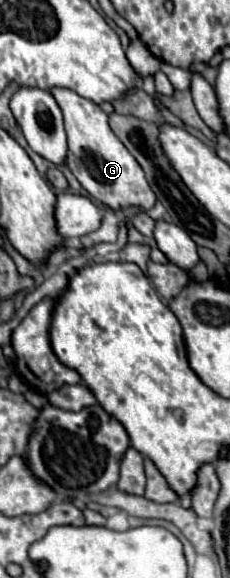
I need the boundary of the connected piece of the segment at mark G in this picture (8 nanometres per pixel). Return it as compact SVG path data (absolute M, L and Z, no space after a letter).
M56 88L50 90L56 98L62 114L68 136L68 168L78 178L82 188L100 204L118 212L122 208L138 208L150 210L156 204L156 194L146 182L144 170L136 162L136 158L126 150L126 146L112 134L108 126L108 114L102 112L98 104L92 100L80 98L72 90Z

